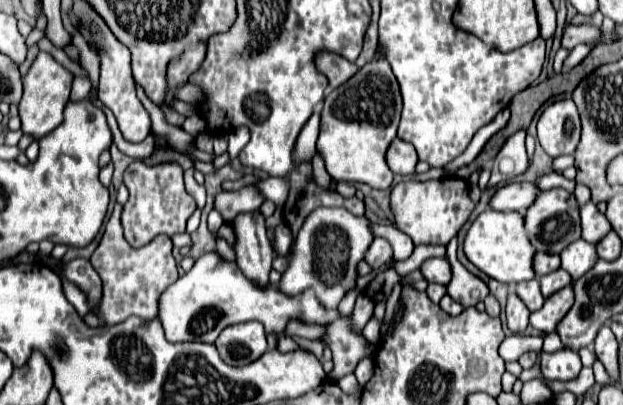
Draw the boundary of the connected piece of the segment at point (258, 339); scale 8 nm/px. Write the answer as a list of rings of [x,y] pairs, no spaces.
[[[259,321],[231,325],[217,337],[215,347],[227,365],[231,367],[249,365],[267,351],[263,325]]]

